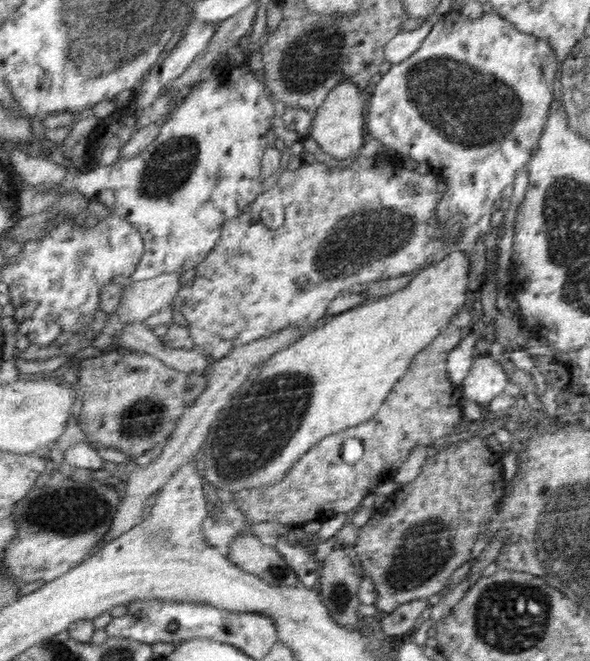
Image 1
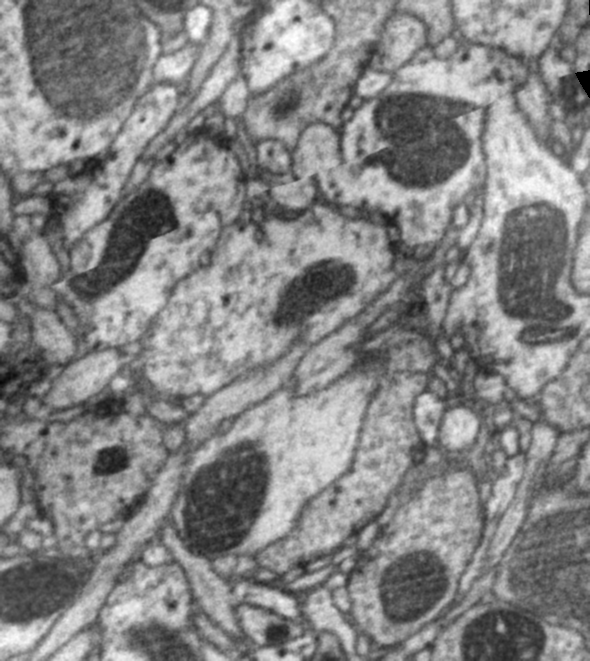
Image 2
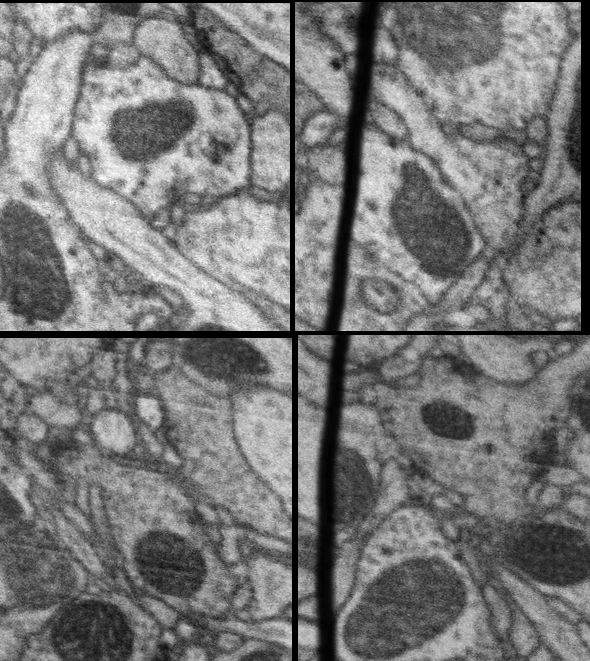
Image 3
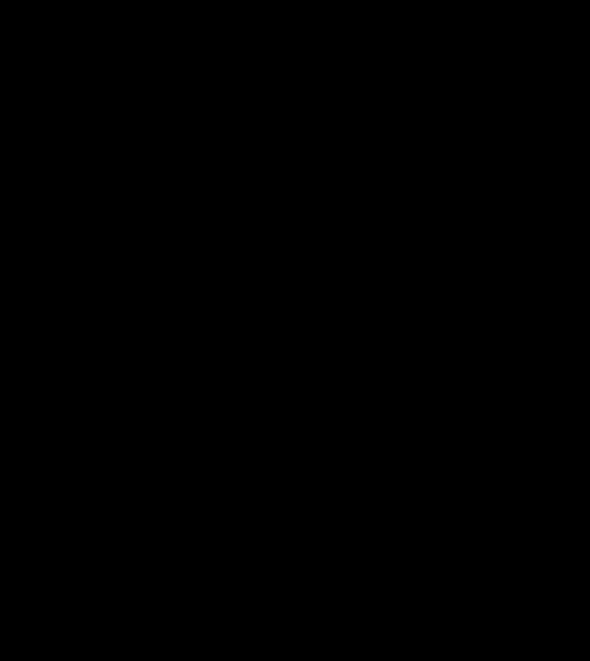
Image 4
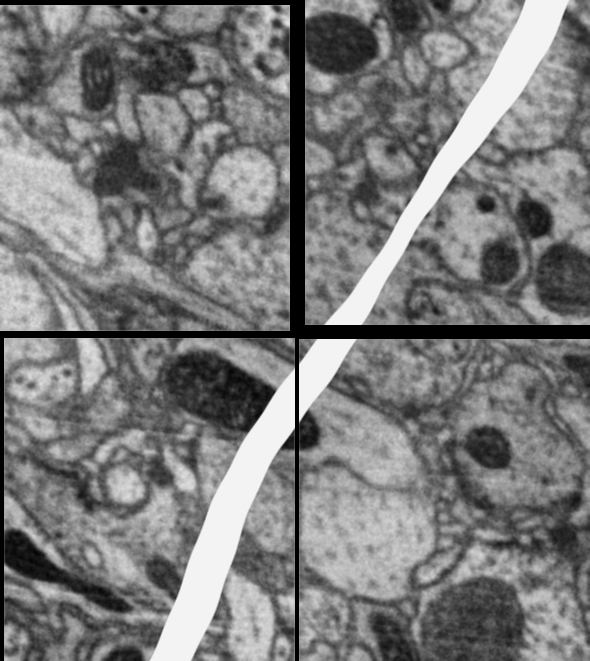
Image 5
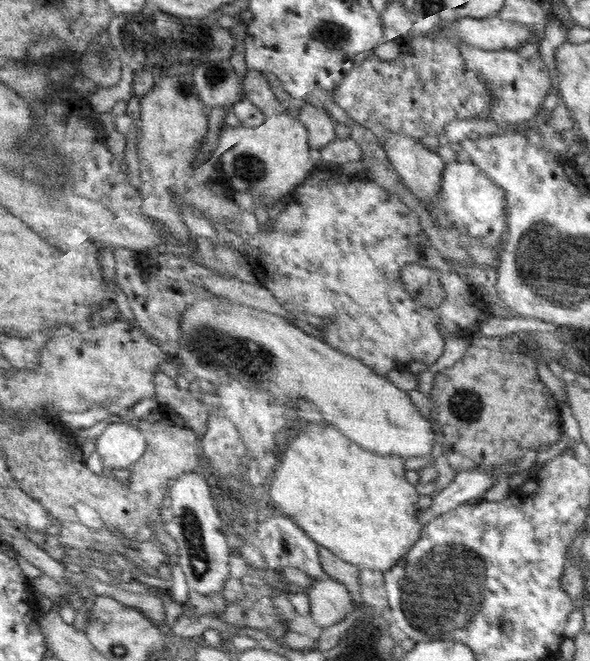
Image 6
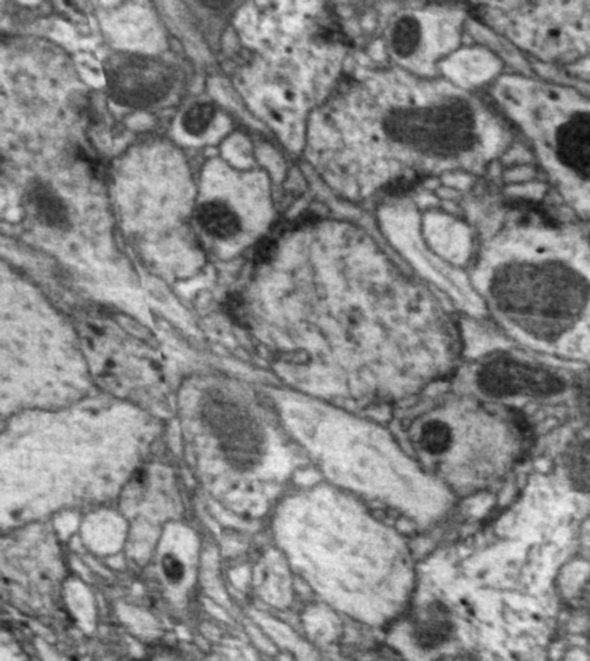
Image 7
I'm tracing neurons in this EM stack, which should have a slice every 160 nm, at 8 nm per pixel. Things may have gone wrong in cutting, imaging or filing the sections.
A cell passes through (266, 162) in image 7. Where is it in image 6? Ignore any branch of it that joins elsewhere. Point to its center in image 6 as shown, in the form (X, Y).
(321, 129)

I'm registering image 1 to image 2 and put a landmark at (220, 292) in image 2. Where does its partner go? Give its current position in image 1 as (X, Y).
(258, 235)

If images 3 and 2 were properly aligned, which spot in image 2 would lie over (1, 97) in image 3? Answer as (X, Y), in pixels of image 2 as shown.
(541, 100)

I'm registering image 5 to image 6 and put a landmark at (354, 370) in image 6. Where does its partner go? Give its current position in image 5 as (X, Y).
(379, 420)

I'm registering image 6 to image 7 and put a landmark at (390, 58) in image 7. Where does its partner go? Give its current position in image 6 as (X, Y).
(436, 21)

